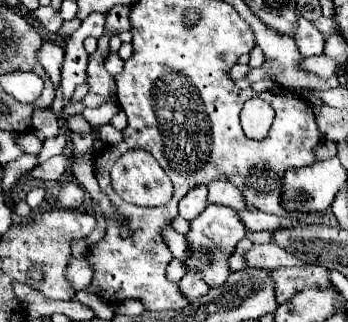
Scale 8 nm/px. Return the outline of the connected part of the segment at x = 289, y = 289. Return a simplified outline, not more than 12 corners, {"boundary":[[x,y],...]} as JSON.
{"boundary":[[319,265],[273,271],[277,303],[307,287],[331,287]]}

